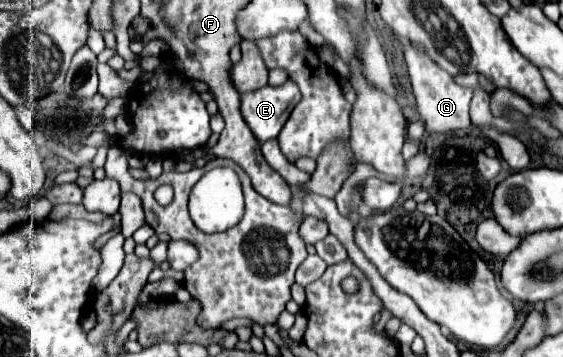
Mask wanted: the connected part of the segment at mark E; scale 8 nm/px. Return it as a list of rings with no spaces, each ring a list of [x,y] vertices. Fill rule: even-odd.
[[[292,80],[282,86],[264,86],[242,96],[242,118],[258,142],[276,138],[292,108],[300,102],[300,90]]]

